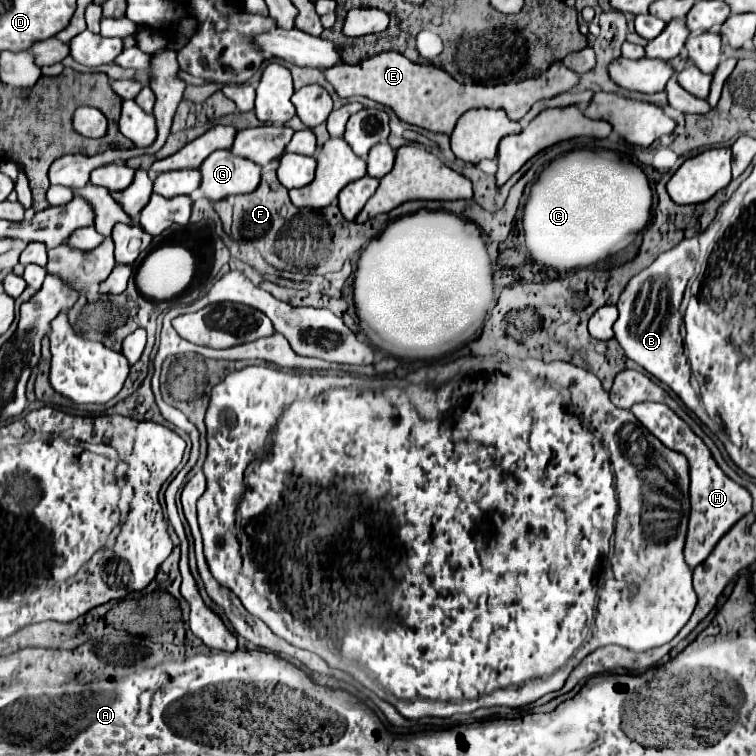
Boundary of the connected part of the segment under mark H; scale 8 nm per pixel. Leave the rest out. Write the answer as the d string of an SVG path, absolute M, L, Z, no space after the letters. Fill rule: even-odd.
M640 402L634 404L630 408L634 412L634 416L670 450L682 452L688 458L690 464L690 504L692 504L692 512L690 512L690 526L688 526L688 536L686 536L686 546L684 546L684 556L686 562L690 564L690 568L696 568L698 564L702 564L710 552L714 550L714 546L718 544L718 540L742 518L752 510L752 496L750 492L736 484L734 480L730 480L716 464L716 460L712 458L708 446L690 430L690 426L678 418L666 404L656 404L656 402Z

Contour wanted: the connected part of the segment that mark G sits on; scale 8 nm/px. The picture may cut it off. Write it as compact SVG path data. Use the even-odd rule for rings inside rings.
M216 150L212 152L200 166L200 174L202 174L202 192L208 200L216 202L216 200L224 200L228 196L234 194L250 194L258 188L260 184L260 166L252 164L246 158L234 156L230 150Z

